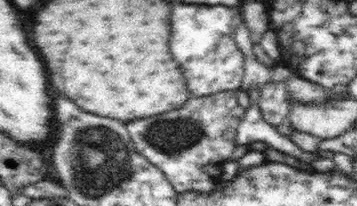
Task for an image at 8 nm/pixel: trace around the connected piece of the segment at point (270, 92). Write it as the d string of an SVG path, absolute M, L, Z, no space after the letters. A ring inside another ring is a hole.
M270 81L260 88L258 107L266 122L274 128L285 123L290 116L289 102L285 81Z

